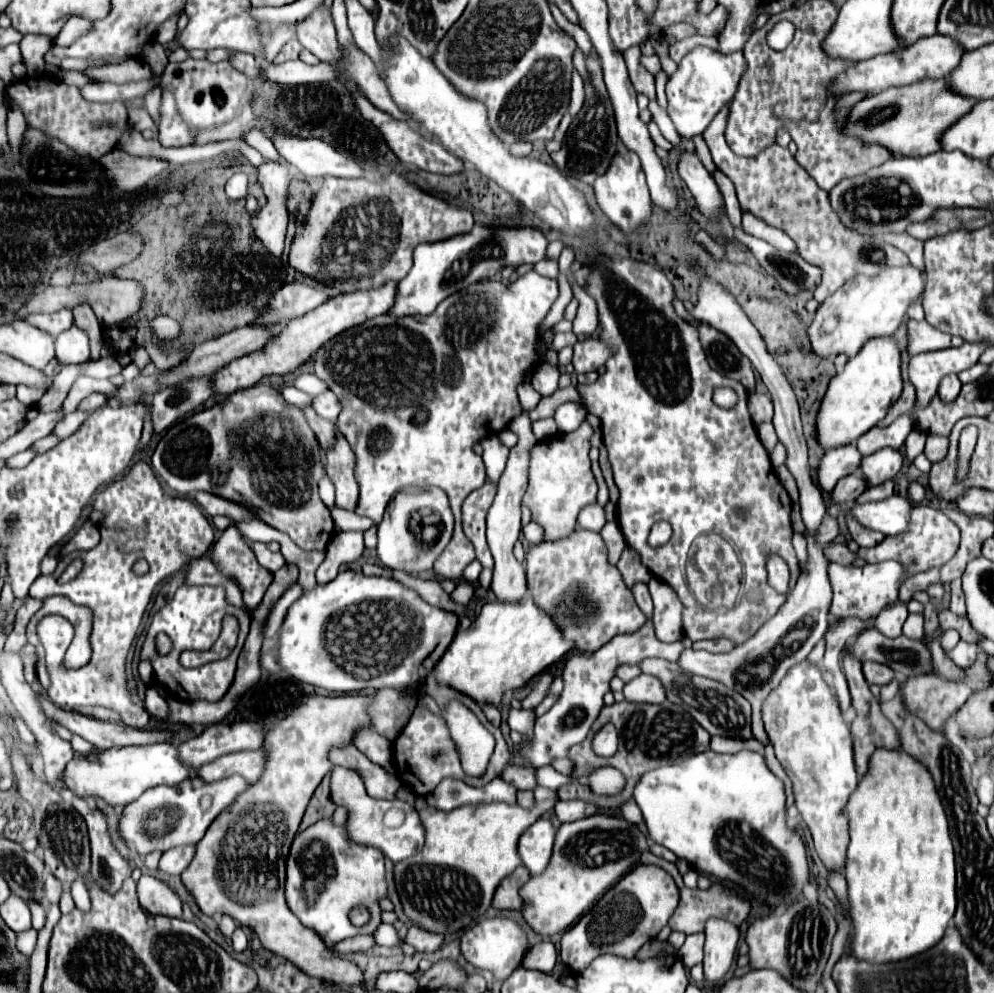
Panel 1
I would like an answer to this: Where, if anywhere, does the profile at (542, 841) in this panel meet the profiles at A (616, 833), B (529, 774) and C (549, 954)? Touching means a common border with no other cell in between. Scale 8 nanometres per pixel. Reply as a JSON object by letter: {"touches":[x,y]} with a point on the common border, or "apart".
{"A":{"touches":[552,852]},"B":"apart","C":"apart"}

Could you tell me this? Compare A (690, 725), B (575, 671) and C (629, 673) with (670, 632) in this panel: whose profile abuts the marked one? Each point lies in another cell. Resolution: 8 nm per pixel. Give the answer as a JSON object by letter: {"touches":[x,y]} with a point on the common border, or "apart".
{"A":"apart","B":{"touches":[658,638]},"C":"apart"}

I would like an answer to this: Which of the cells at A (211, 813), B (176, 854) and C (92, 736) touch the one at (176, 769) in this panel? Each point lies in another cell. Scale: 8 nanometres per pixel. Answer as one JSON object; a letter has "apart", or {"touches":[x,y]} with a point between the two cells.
{"A":{"touches":[157,785]},"B":"apart","C":{"touches":[133,745]}}

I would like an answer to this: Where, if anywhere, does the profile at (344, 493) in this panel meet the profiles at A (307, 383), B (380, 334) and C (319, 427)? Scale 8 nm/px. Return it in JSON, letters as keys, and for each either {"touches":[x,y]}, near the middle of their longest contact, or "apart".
{"A":"apart","B":{"touches":[354,465]},"C":{"touches":[333,443]}}

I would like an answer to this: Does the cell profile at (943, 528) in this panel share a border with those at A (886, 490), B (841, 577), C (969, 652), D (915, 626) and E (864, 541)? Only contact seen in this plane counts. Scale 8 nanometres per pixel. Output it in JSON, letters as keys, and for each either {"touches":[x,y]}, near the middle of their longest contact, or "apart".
{"A":"apart","B":{"touches":[891,559]},"C":"apart","D":"apart","E":{"touches":[873,545]}}

